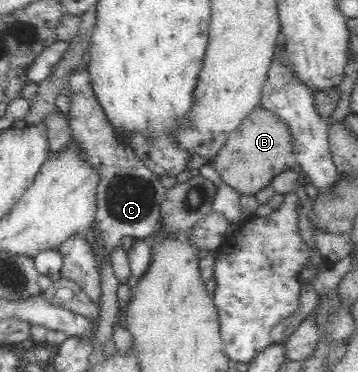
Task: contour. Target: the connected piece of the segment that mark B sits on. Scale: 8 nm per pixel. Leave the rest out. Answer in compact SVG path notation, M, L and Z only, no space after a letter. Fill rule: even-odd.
M257 106L236 131L228 136L227 142L213 157L213 165L221 179L240 195L255 194L267 187L272 179L292 166L292 136L289 127L273 112Z

